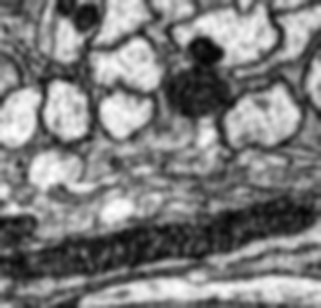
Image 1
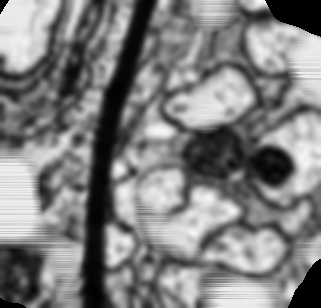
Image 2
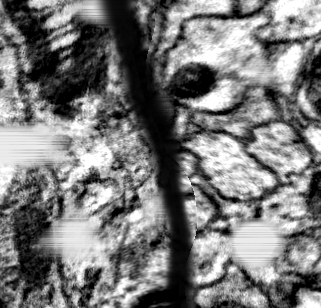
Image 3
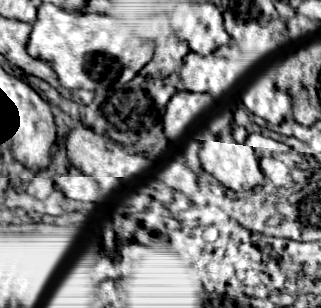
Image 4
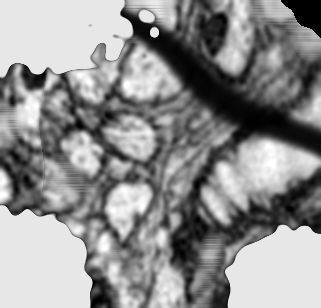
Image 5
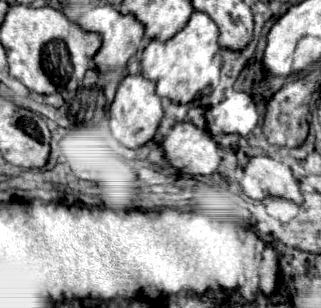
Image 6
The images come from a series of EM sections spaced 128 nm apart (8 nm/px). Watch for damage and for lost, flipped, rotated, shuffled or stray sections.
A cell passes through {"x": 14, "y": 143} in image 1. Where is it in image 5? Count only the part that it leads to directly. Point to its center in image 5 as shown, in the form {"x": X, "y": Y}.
{"x": 83, "y": 150}

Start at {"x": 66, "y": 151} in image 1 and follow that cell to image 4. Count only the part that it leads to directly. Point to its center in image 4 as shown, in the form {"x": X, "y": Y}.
{"x": 232, "y": 160}

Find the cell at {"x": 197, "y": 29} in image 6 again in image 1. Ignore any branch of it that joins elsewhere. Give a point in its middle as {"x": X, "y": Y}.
{"x": 135, "y": 64}

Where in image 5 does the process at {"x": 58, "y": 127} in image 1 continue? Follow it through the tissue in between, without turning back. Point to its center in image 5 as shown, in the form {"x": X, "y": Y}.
{"x": 129, "y": 135}

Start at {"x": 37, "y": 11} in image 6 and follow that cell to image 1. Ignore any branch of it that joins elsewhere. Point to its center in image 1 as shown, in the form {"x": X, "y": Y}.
{"x": 218, "y": 41}

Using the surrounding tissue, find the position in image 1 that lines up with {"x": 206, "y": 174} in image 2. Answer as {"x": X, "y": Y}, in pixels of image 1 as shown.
{"x": 172, "y": 81}

